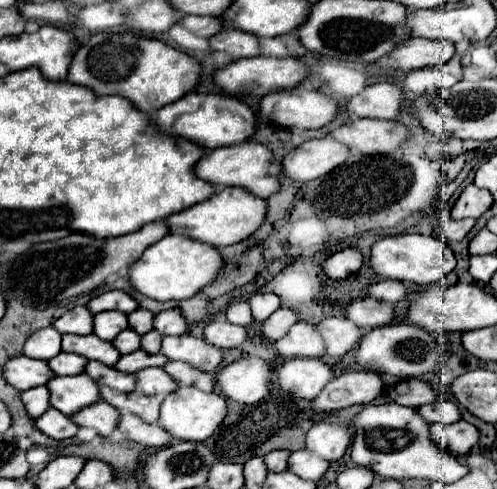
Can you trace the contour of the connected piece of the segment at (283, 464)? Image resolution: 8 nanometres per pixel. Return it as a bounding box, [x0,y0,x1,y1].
[264,450,292,472]

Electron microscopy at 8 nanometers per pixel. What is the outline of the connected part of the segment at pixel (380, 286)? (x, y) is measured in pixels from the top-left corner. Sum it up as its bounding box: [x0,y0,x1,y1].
[370,280,408,302]

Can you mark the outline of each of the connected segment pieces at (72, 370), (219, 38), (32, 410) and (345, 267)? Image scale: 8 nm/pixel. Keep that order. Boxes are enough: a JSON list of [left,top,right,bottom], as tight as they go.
[[48,352,88,376],[210,28,260,58],[22,386,50,418],[324,248,364,280]]

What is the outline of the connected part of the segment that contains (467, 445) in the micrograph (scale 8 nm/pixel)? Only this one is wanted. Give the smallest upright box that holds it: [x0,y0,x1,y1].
[430,420,480,456]

